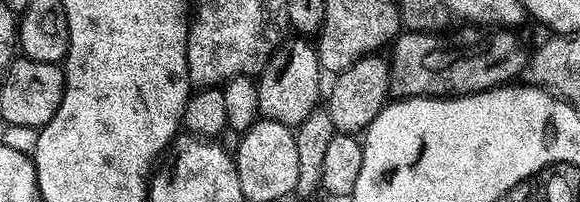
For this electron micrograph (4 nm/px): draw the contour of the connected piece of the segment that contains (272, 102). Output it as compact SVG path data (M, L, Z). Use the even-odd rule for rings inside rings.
M300 34L293 35L291 38L280 41L279 48L272 53L267 66L258 73L256 85L261 117L265 120L282 122L287 128L295 129L297 124L310 118L310 114L321 103L322 69L320 56L315 50L313 41L308 41L311 39Z

